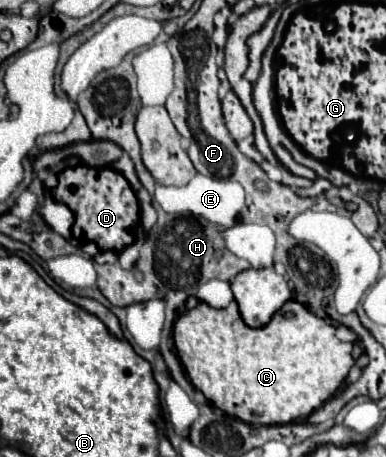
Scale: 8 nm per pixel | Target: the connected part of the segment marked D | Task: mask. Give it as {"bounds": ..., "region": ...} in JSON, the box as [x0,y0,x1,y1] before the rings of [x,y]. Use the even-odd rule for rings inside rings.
{"bounds":[53,166,139,252],"region":[[[75,166],[57,176],[57,188],[53,188],[53,200],[69,206],[75,216],[73,238],[81,244],[95,242],[99,250],[119,252],[135,242],[133,228],[139,224],[139,204],[129,182],[111,168]]]}

